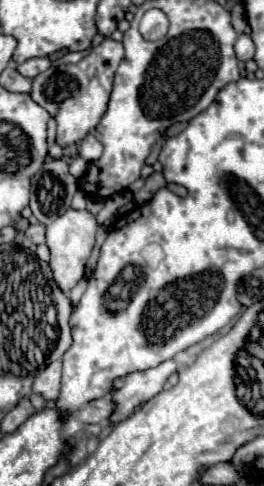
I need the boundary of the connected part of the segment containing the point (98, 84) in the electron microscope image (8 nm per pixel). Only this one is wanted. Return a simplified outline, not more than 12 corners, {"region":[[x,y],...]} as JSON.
{"region":[[106,37],[78,63],[34,77],[30,95],[56,119],[56,143],[94,131],[122,43]]}

